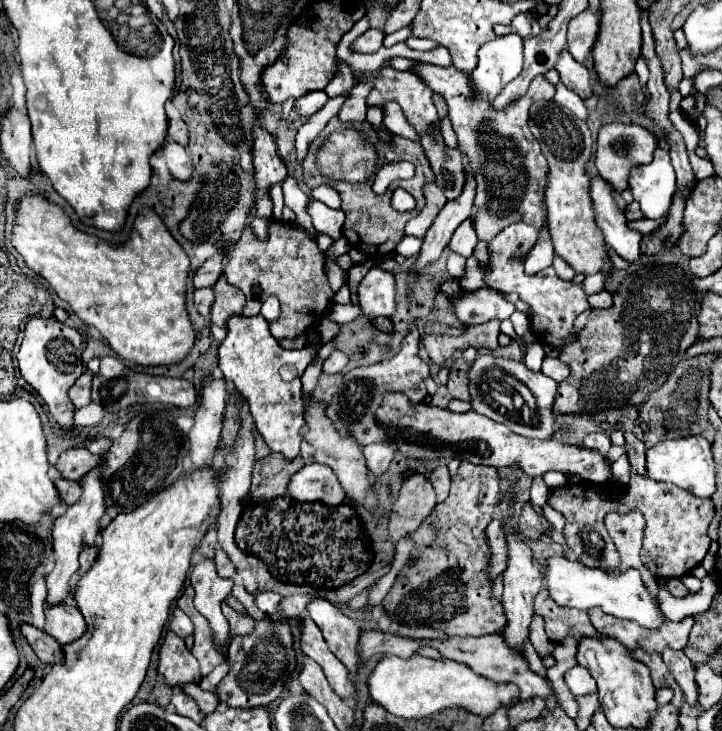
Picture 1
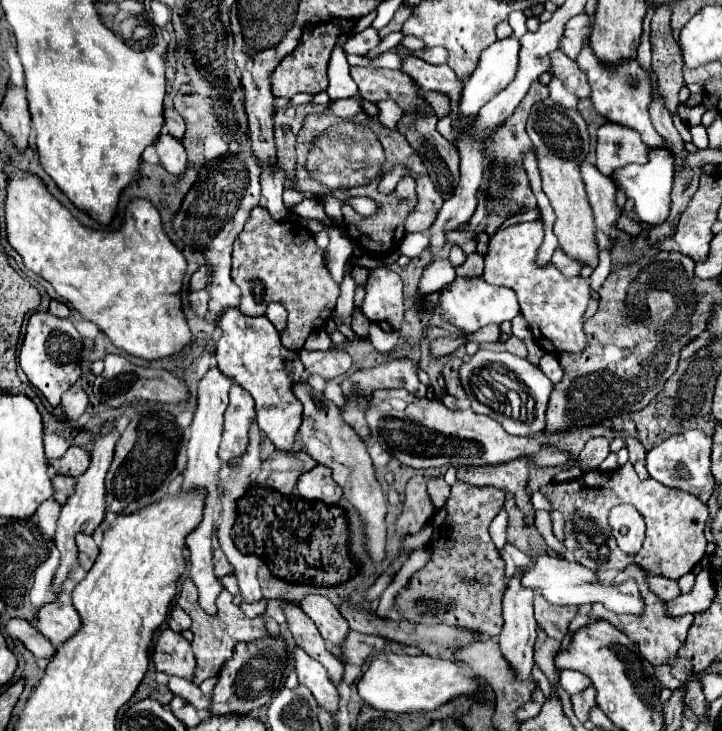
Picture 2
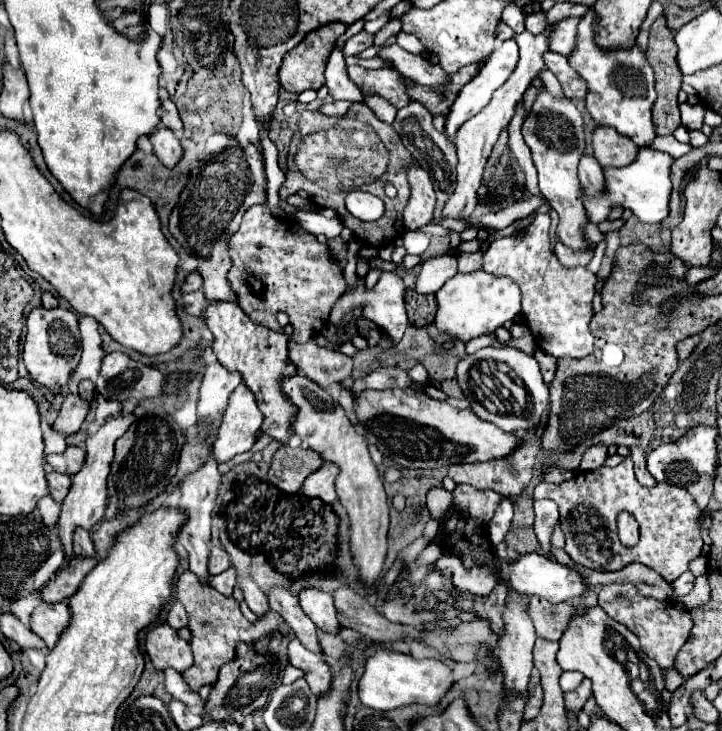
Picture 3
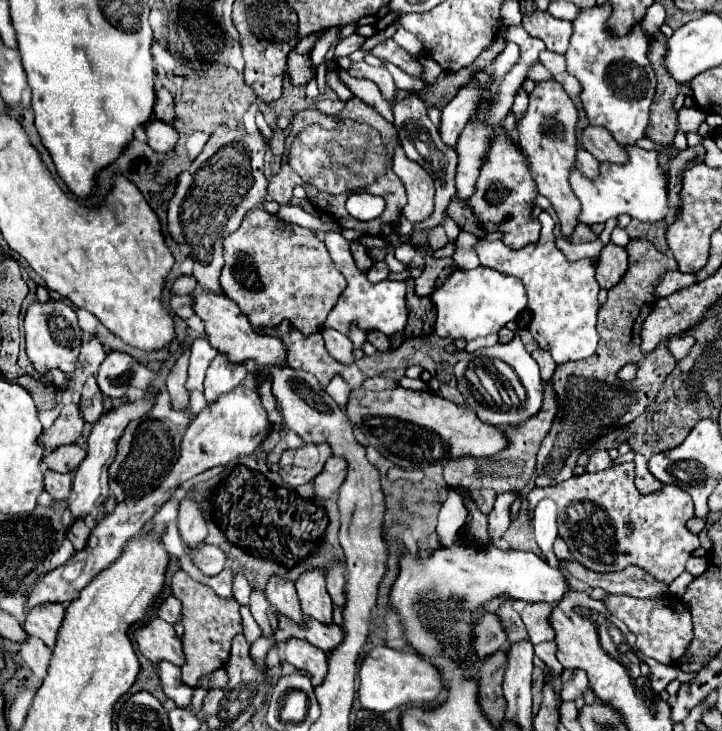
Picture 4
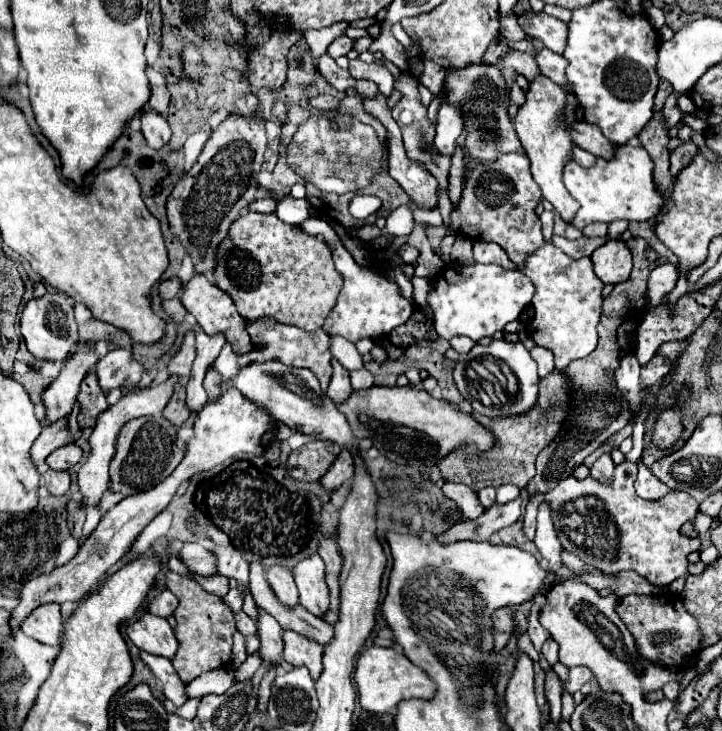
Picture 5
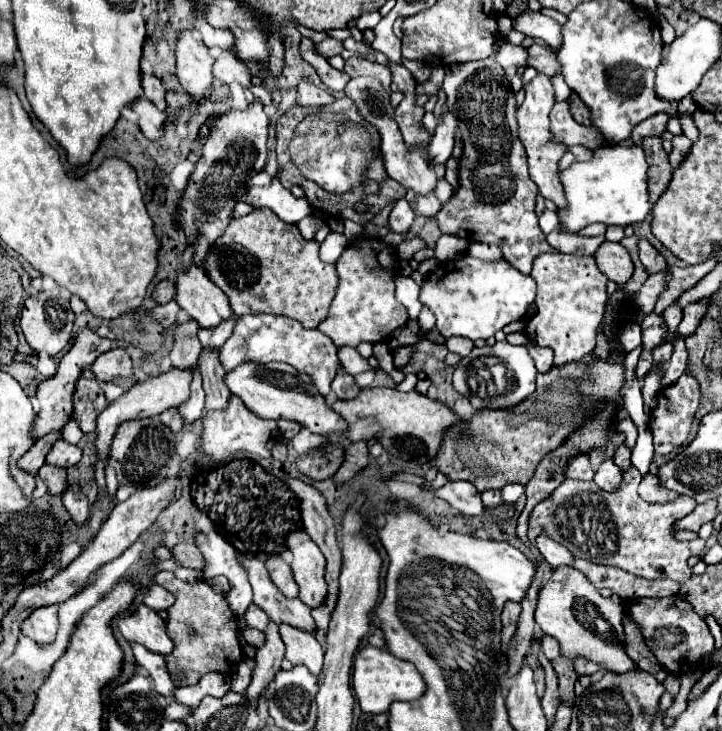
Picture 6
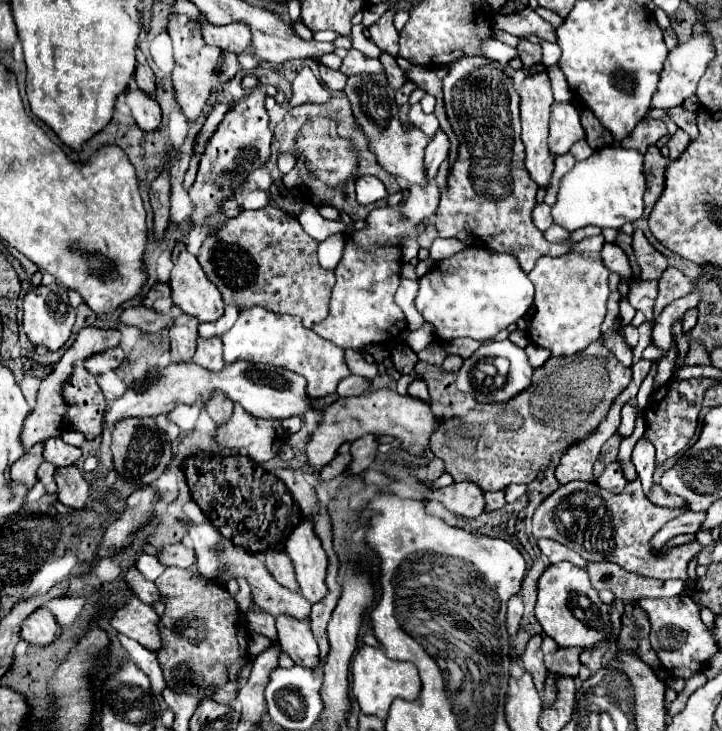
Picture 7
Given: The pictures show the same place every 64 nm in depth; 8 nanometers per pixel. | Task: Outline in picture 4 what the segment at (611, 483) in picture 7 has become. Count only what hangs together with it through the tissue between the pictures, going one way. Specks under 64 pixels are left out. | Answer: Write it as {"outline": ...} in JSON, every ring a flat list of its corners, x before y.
{"outline":[[606,450,594,452,594,454,590,456,588,466,586,466,588,472,604,472,604,470,608,470,608,468,612,468,612,458,608,456]]}

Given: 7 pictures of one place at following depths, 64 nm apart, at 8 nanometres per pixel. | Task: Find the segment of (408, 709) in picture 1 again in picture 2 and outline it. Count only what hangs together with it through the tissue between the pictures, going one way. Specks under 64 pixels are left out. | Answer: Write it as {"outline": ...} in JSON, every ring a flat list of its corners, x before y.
{"outline":[[380,652,364,672,362,680,358,682,358,694,362,696,364,704,384,710,384,712,416,712,416,710,434,710,440,704,452,700,460,694,476,694,478,684,462,676,458,672,458,664,442,658,432,656,408,656,396,652]]}

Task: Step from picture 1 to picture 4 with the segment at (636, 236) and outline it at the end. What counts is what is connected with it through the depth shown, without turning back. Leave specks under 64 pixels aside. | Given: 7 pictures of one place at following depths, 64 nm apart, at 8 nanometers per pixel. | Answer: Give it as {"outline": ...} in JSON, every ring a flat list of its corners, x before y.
{"outline":[[578,150,578,154,576,154,576,168,580,170,580,172,584,172,586,176,590,176,590,178,594,178,596,174,598,174,598,160,590,154,590,152,586,152,586,150]]}

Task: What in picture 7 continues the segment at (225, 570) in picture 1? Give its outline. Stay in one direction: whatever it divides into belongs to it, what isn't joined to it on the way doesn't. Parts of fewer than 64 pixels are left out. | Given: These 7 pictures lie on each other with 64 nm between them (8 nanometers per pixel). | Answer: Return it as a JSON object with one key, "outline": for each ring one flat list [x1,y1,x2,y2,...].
{"outline":[[172,544,166,546,158,552,158,560,164,566,178,566,178,568,188,568,196,562,196,554,192,548,186,548,184,544]]}

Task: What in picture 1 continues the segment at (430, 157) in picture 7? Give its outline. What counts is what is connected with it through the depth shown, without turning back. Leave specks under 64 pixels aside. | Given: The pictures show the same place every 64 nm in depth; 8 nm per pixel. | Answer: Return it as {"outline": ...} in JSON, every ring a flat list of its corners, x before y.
{"outline":[[508,34,496,38,478,52,478,66,470,74,474,100,494,100,502,88,522,72,522,38]]}

